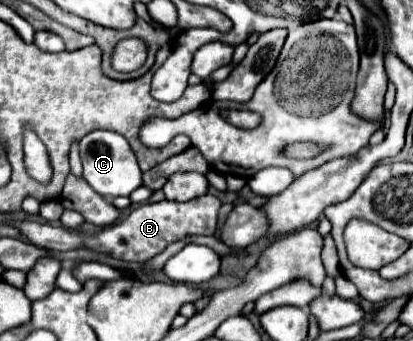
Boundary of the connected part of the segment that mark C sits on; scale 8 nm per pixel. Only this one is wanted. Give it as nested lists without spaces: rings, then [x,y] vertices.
[[[93,130],[81,138],[81,162],[83,162],[83,178],[89,186],[101,196],[129,196],[135,188],[141,186],[141,170],[137,166],[137,158],[129,146],[129,142],[117,132]]]

